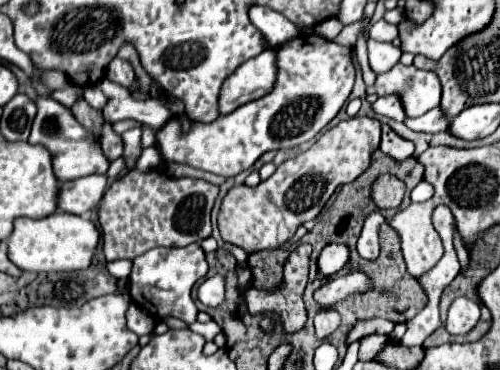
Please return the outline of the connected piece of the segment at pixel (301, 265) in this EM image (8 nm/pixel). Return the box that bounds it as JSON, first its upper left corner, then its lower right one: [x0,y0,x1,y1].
[245,244,311,332]

